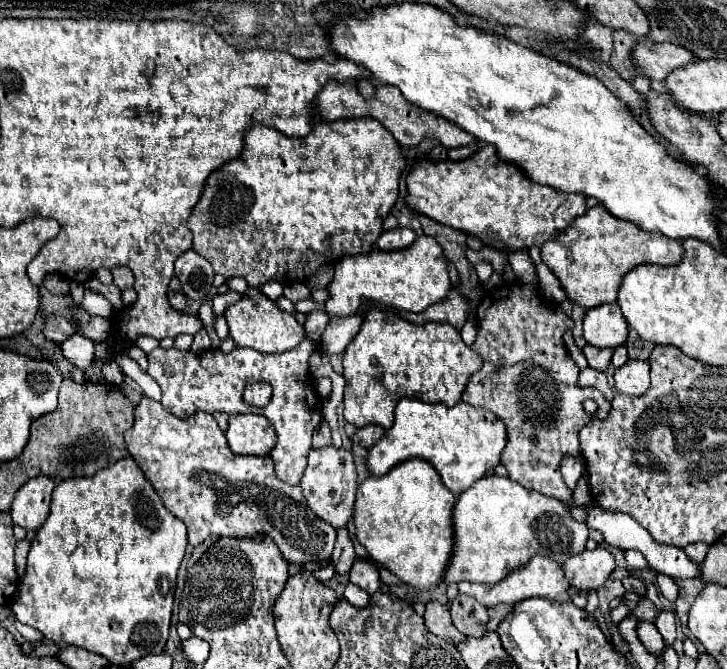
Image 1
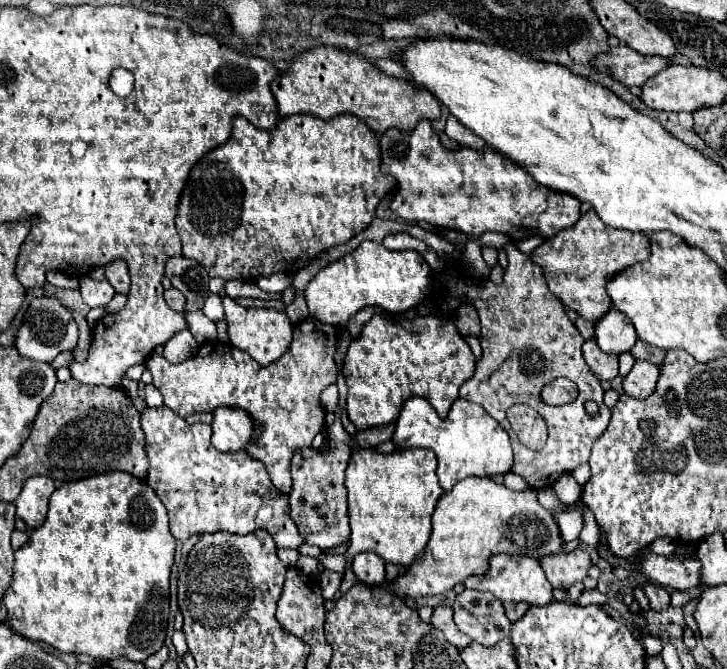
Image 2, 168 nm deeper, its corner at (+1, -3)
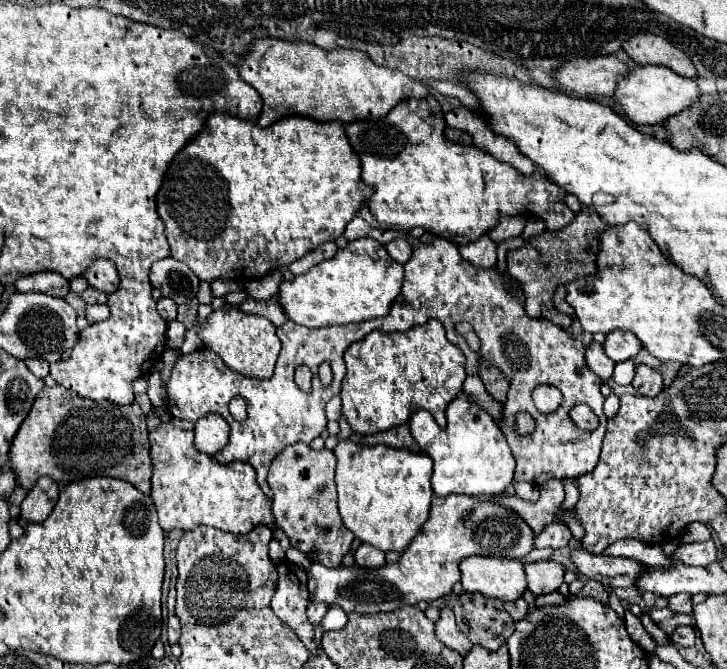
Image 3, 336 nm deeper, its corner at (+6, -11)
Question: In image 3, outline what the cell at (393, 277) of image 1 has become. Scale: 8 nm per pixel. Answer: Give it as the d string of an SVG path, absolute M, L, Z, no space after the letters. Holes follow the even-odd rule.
M365 237L351 241L345 249L337 251L333 259L297 275L291 283L283 281L279 287L279 301L285 315L305 327L359 323L363 319L385 317L391 311L395 299L401 295L403 275L403 265L395 263L375 239Z

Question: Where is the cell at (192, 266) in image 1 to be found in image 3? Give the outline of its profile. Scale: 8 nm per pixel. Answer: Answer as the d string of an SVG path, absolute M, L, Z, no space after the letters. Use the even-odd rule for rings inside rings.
M173 257L155 263L149 271L149 279L153 287L159 287L161 293L175 299L177 305L189 305L189 301L197 297L199 291L197 275L193 275L193 271L185 263Z

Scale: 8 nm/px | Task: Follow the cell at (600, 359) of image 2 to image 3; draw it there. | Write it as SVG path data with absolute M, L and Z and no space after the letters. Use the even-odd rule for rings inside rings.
M591 341L591 345L585 351L585 361L587 367L601 379L601 381L609 381L613 375L613 367L615 363L603 353L603 345L597 341Z

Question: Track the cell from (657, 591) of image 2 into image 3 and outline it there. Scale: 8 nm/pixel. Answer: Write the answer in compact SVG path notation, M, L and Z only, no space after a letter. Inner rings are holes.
M671 595L667 601L669 601L667 607L673 613L687 613L687 615L691 615L691 611L693 611L693 607L691 607L691 595Z

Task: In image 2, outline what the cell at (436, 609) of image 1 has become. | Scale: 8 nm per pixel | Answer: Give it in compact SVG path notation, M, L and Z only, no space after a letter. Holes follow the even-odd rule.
M438 605L438 607L434 609L434 615L432 615L432 621L430 621L430 623L432 623L436 629L440 629L440 631L446 635L446 639L448 639L452 645L456 645L458 649L468 647L470 641L472 641L472 639L468 639L468 635L464 635L462 631L458 631L456 623L452 621L452 607Z

